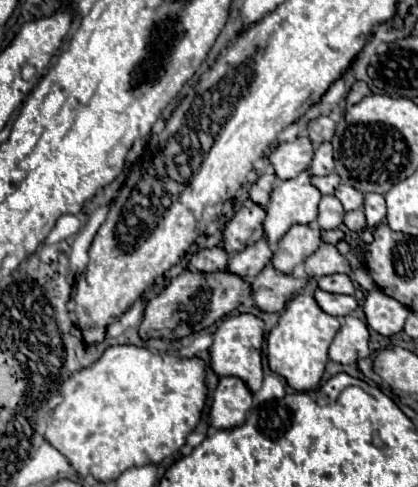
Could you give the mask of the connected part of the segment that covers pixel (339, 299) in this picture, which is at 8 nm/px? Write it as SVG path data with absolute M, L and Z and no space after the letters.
M318 289L314 293L314 297L316 297L320 309L326 311L328 315L334 315L334 317L346 317L360 305L358 299L352 295L336 295L336 293L328 293L322 289Z

